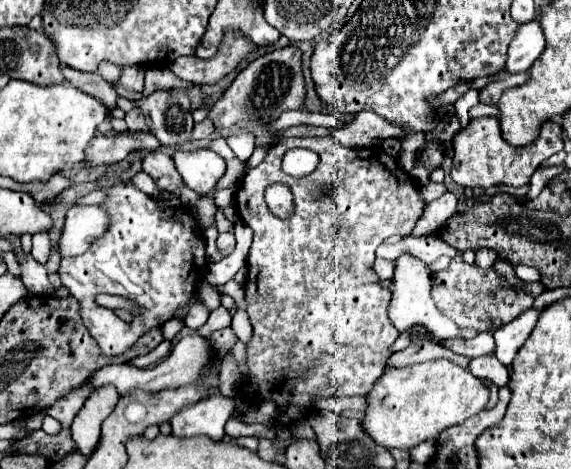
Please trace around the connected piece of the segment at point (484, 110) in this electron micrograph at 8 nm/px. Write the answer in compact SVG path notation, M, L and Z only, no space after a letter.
M478 104L474 106L470 112L470 118L482 118L482 116L498 116L498 106L492 106L492 104Z

